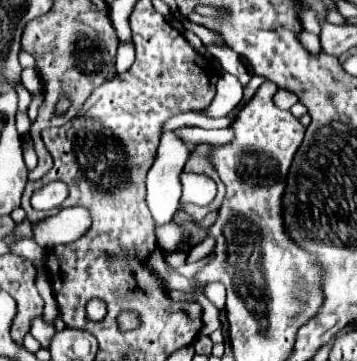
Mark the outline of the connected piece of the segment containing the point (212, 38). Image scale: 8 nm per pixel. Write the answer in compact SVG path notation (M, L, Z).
M185 19L184 26L187 30L191 30L193 33L195 33L201 39L204 45L217 44L217 42L221 42L221 44L223 44L223 38L221 38L219 34L211 32L211 30L205 28L204 26L195 24L188 19Z

